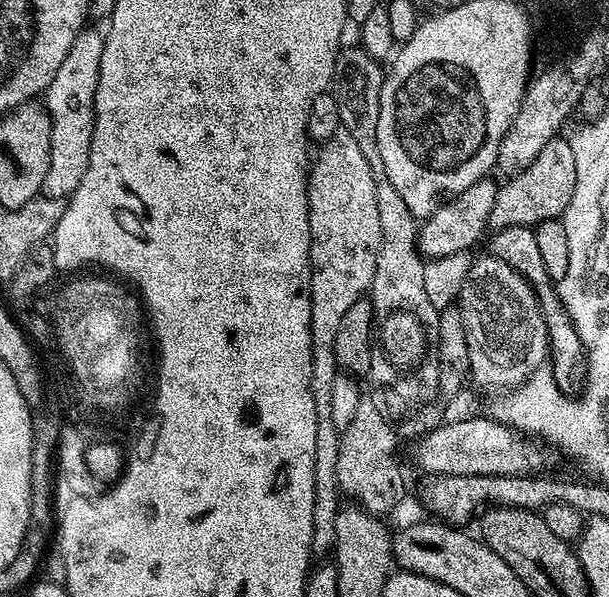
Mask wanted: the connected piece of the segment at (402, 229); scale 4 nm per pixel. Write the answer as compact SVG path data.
M360 45L342 49L337 56L331 92L337 98L339 104L339 116L343 129L349 133L351 140L359 144L363 151L367 164L371 164L371 176L375 176L375 200L379 200L379 224L381 225L381 247L377 253L377 271L373 277L371 287L371 301L373 310L381 315L382 334L385 337L385 352L392 358L392 362L398 365L409 365L416 362L421 354L422 346L427 341L434 340L435 329L439 324L439 308L431 304L431 299L427 297L425 287L425 262L419 253L417 236L419 233L418 219L414 218L411 208L403 204L403 196L395 192L395 184L387 176L387 168L383 168L383 160L379 156L379 136L377 135L377 125L379 124L379 100L381 99L381 86L385 83L385 74L381 70L382 63L373 58Z

